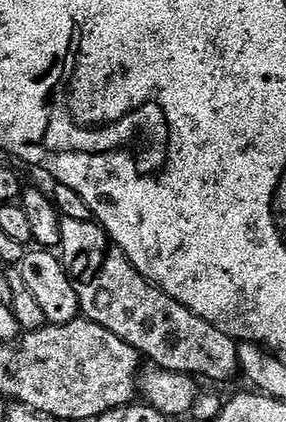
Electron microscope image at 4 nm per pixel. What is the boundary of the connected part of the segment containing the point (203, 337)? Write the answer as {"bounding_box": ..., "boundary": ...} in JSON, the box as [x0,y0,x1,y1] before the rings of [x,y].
{"bounding_box":[58,218,240,382],"boundary":[[[64,218],[60,223],[62,240],[58,250],[66,272],[70,276],[70,284],[74,284],[74,292],[78,292],[80,313],[94,324],[102,324],[106,332],[124,340],[130,348],[140,353],[141,359],[148,358],[153,367],[190,374],[197,379],[209,378],[212,382],[228,382],[232,377],[240,374],[240,361],[238,360],[238,343],[235,338],[226,336],[217,326],[202,320],[202,316],[194,316],[190,308],[178,304],[159,286],[148,281],[132,267],[132,263],[112,241],[104,227],[95,221],[83,222]]]}

